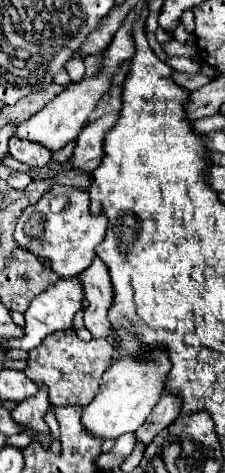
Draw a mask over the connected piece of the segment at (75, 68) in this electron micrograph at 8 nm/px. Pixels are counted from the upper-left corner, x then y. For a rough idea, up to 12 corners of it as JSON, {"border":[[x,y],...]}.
{"border":[[82,59],[68,61],[66,71],[72,81],[84,79]]}

